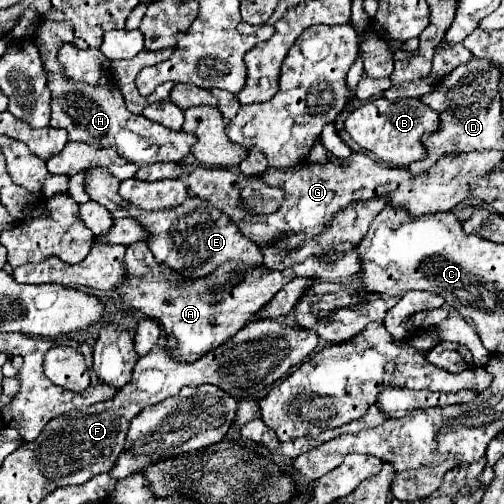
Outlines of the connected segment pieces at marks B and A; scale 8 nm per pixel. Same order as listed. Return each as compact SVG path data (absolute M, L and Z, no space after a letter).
M385 97L367 101L359 109L355 109L347 121L345 129L349 131L351 139L359 143L375 161L385 163L389 167L407 167L413 161L421 161L427 157L427 147L421 143L425 133L437 131L441 125L441 115L421 103L421 99L395 99L389 101Z
M137 243L127 247L125 267L129 269L129 281L125 285L119 285L117 293L127 305L135 307L141 313L151 313L153 319L159 319L163 323L167 333L165 349L169 357L193 363L211 349L229 341L245 325L245 321L253 319L253 315L293 277L323 277L327 281L343 281L345 277L355 275L357 257L353 257L353 253L357 251L353 249L337 263L325 263L323 259L309 257L305 263L281 273L267 271L259 265L255 269L249 269L241 283L231 285L229 273L231 269L235 269L235 265L223 265L217 273L209 275L207 281L185 281L171 269L161 269L149 247L145 243Z

